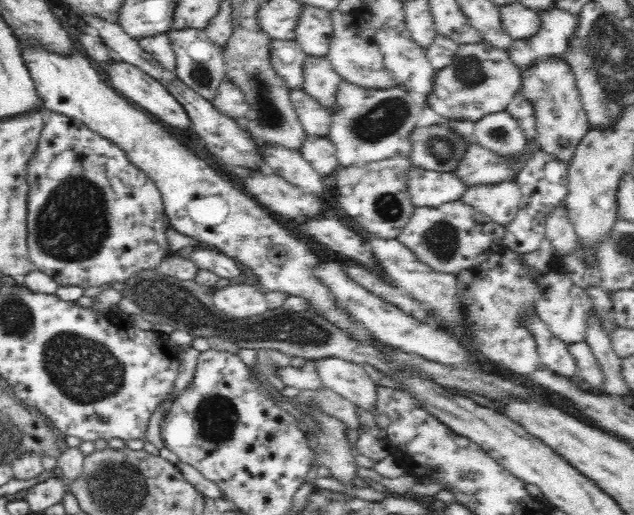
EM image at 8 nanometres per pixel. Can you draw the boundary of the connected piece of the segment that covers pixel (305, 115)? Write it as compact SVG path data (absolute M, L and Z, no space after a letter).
M290 90L292 105L309 137L328 137L333 127L333 116L304 90Z

